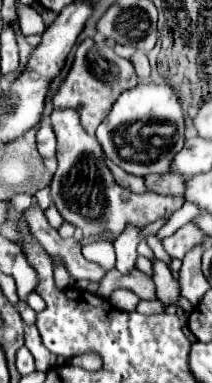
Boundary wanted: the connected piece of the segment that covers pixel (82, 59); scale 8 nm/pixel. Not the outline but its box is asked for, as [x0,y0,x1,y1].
[53,38,137,136]

